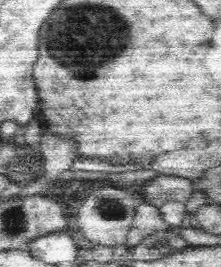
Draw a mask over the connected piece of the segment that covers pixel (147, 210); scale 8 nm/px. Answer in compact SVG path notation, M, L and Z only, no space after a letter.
M141 203L137 207L134 223L128 232L125 243L129 250L133 250L145 240L145 237L154 232L166 230L166 227L169 225L160 218L156 206Z

